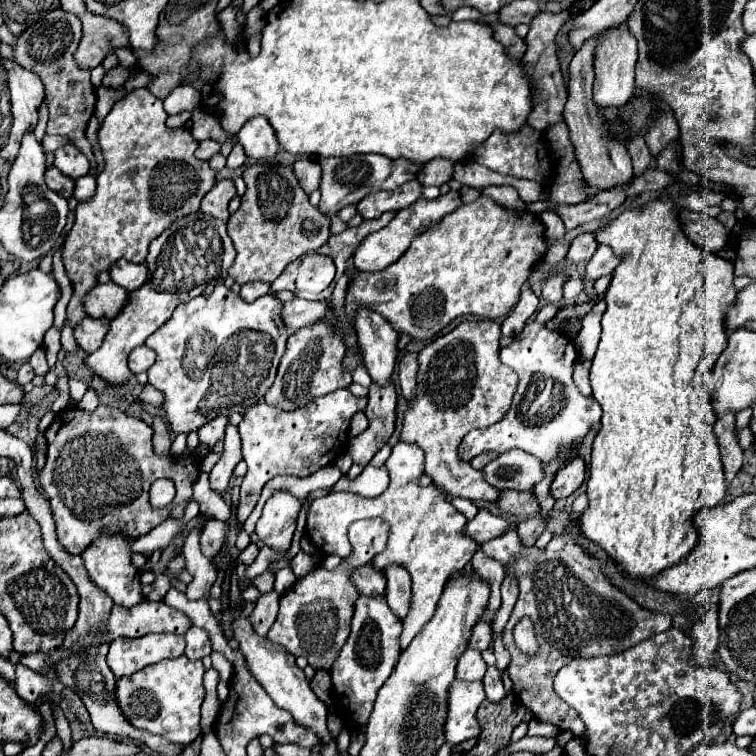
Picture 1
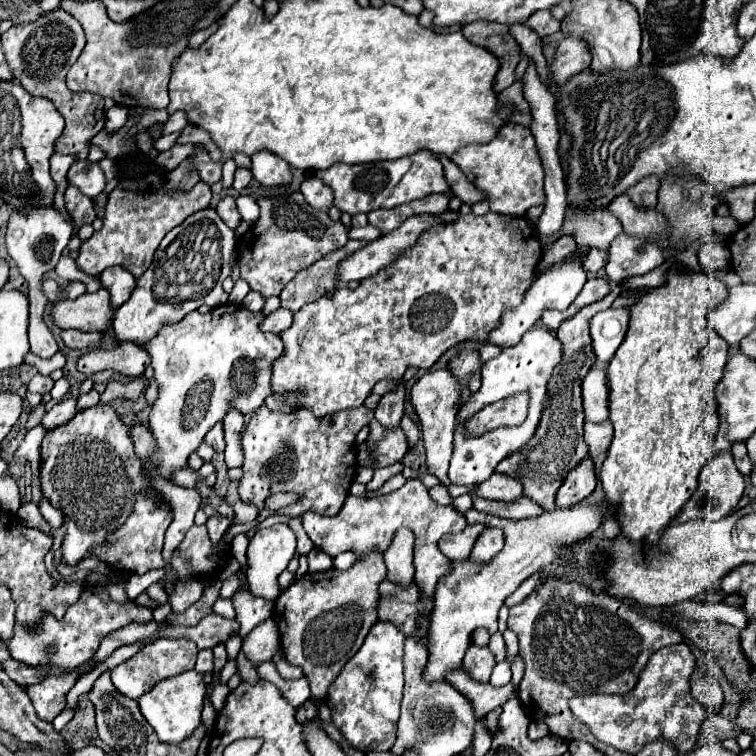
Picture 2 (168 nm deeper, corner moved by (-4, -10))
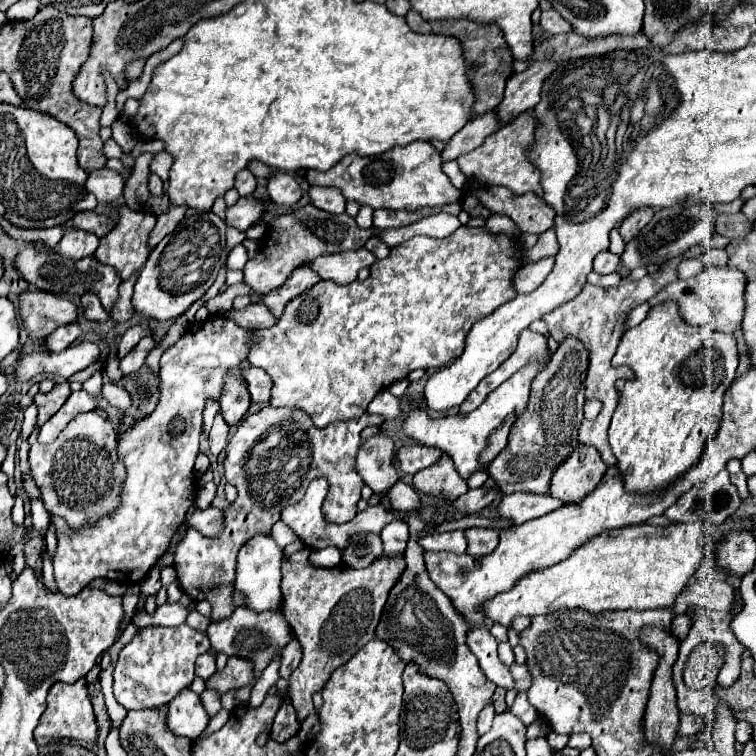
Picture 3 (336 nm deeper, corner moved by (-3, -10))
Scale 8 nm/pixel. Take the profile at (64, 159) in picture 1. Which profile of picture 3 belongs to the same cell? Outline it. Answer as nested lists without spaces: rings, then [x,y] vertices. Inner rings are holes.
[[[108,168],[92,170],[86,180],[86,190],[92,192],[98,198],[98,202],[112,202],[122,194],[124,178]]]

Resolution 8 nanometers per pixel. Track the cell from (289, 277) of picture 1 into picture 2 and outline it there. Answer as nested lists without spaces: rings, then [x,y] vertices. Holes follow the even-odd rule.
[[[349,240],[341,250],[335,250],[333,254],[327,254],[325,258],[301,270],[301,274],[297,274],[297,278],[293,278],[293,282],[289,282],[279,294],[281,308],[295,312],[307,304],[307,298],[309,302],[315,302],[323,292],[331,292],[337,282],[337,264],[365,244],[367,242],[363,240]]]

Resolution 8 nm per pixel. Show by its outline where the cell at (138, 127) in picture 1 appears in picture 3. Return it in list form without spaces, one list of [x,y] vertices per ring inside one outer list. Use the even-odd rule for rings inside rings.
[[[122,204],[114,210],[118,214],[118,222],[116,226],[100,238],[100,246],[98,250],[94,252],[94,258],[102,264],[108,264],[112,268],[118,270],[120,278],[122,280],[128,280],[132,274],[140,272],[140,268],[144,266],[146,258],[150,256],[152,248],[148,244],[148,238],[150,238],[150,232],[154,230],[154,224],[156,224],[156,216],[150,212],[150,210],[144,210],[144,208],[138,208],[138,210],[132,210],[130,206]]]

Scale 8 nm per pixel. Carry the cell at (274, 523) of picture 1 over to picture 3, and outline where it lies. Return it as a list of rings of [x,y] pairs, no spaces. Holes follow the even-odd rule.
[[[256,534],[250,538],[238,552],[236,564],[236,590],[246,596],[248,608],[256,612],[278,610],[280,608],[280,566],[282,566],[282,548],[274,542],[270,534]]]

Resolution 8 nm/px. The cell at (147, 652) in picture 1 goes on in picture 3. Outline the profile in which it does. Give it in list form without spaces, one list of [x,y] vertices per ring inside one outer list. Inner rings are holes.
[[[180,624],[176,628],[164,628],[164,626],[146,626],[142,628],[136,638],[126,644],[120,650],[116,668],[114,668],[114,696],[118,704],[122,704],[126,710],[142,710],[142,708],[160,708],[168,704],[180,690],[188,688],[194,678],[194,662],[200,654],[208,652],[208,638],[204,632],[192,630],[186,624]]]

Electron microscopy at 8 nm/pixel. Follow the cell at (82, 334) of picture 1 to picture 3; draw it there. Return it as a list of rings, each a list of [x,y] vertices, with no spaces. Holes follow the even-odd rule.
[[[78,324],[60,326],[50,336],[46,336],[46,348],[50,352],[62,352],[62,350],[70,348],[74,342],[78,342],[80,336],[82,336],[82,328]]]

